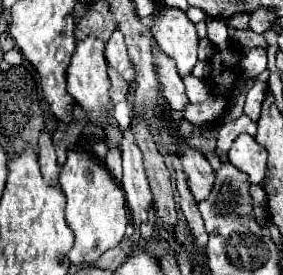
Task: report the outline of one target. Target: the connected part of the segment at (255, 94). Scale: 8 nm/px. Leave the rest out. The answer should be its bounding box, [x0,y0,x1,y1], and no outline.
[245,82,265,120]

